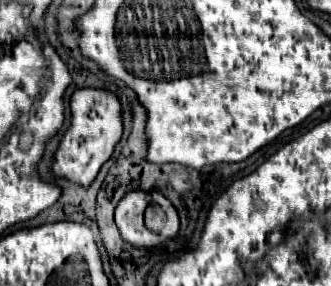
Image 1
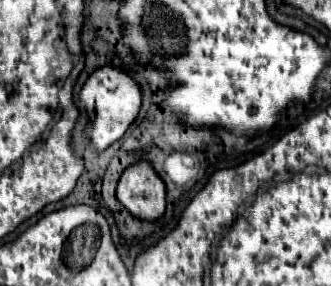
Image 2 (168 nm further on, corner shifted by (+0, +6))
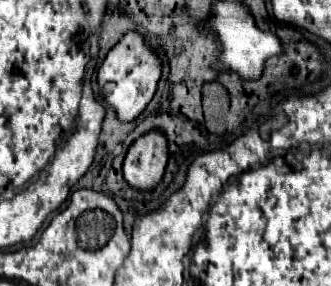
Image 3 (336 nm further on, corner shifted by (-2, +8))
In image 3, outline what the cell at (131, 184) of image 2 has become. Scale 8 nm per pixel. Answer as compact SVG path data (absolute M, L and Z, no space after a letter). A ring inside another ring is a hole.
M148 132L140 136L124 158L124 180L140 190L152 192L164 176L168 162L166 138L162 132Z

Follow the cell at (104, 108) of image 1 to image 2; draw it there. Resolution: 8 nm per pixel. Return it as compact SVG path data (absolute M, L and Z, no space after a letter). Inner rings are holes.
M102 66L102 68L94 70L92 76L86 80L86 84L80 92L80 100L84 102L84 106L90 112L90 122L86 126L86 132L92 138L96 150L102 152L112 142L122 138L124 132L128 130L128 126L136 120L140 106L142 106L142 90L140 90L140 84L124 70L120 70L116 66Z

